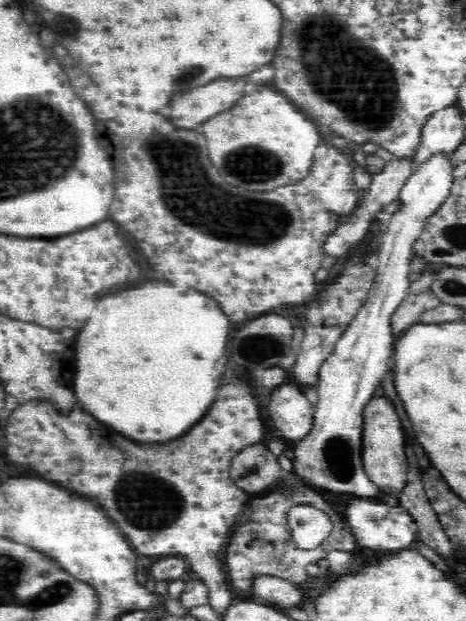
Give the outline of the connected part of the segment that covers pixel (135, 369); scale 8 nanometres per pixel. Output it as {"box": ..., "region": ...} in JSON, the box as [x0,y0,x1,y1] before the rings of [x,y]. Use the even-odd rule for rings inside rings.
{"box":[75,283,231,443],"region":[[[143,283],[135,289],[107,295],[95,305],[77,335],[75,397],[89,415],[109,423],[129,439],[159,443],[181,437],[181,433],[187,433],[197,421],[201,421],[205,409],[213,405],[227,363],[225,347],[231,329],[229,325],[231,323],[217,301],[195,289],[179,291],[179,287],[171,283]]]}

